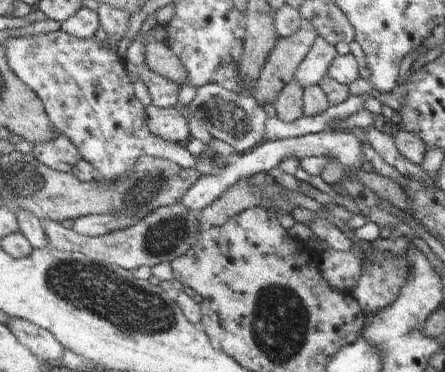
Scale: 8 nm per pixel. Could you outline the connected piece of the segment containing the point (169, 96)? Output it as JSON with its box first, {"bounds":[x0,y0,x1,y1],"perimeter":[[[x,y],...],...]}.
{"bounds":[130,63,180,108],"perimeter":[[[147,63],[143,66],[130,67],[132,81],[141,80],[149,89],[153,105],[159,108],[175,107],[178,104],[180,84],[169,80],[166,76],[153,72]]]}

